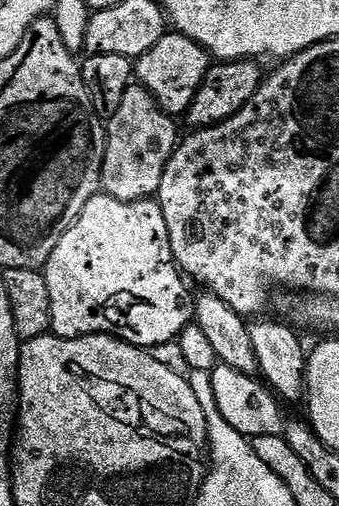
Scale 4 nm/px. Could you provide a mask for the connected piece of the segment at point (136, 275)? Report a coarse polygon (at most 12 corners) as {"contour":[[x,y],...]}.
{"contour":[[94,194],[41,273],[56,338],[176,341],[193,298],[151,198]]}

